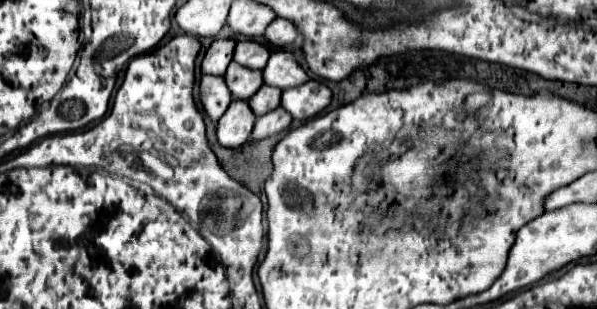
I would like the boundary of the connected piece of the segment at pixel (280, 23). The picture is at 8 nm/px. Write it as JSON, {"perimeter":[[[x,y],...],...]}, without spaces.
{"perimeter":[[[283,17],[275,19],[271,23],[271,27],[267,27],[267,31],[265,31],[265,41],[273,47],[287,47],[287,45],[295,43],[297,37],[299,37],[299,31],[297,31],[295,23],[289,19],[283,19]]]}

